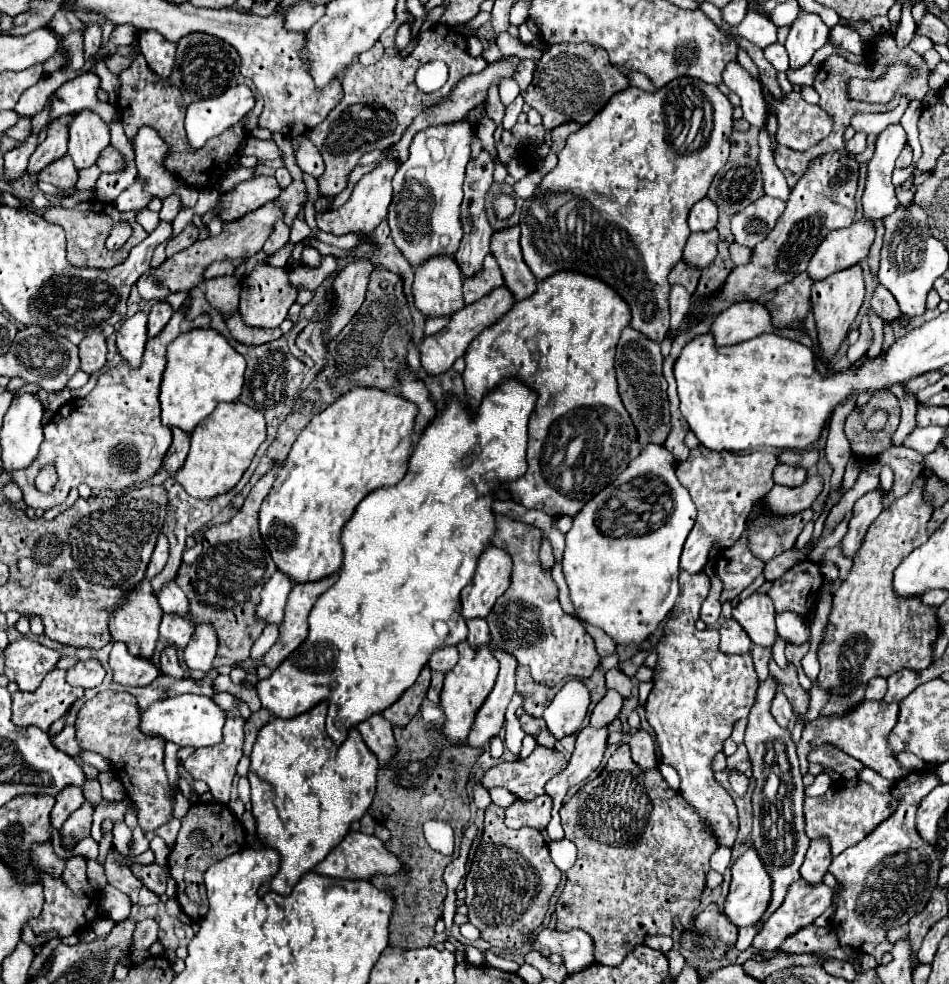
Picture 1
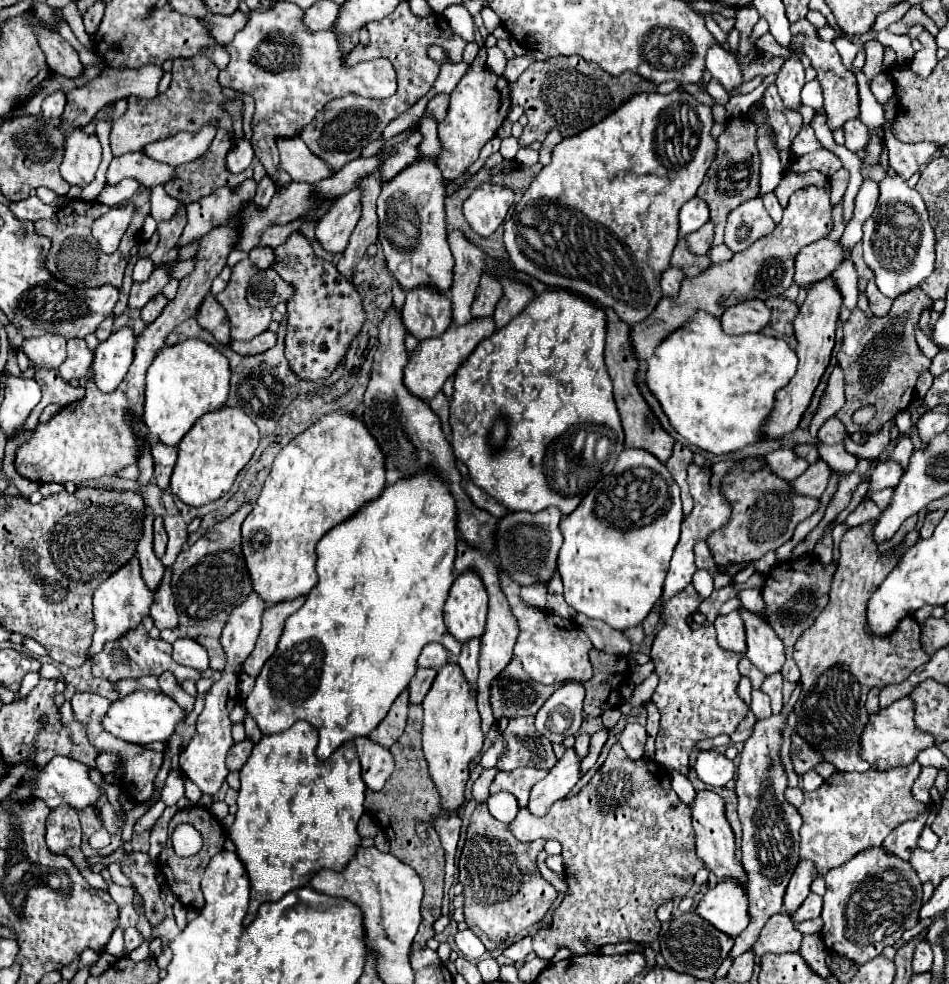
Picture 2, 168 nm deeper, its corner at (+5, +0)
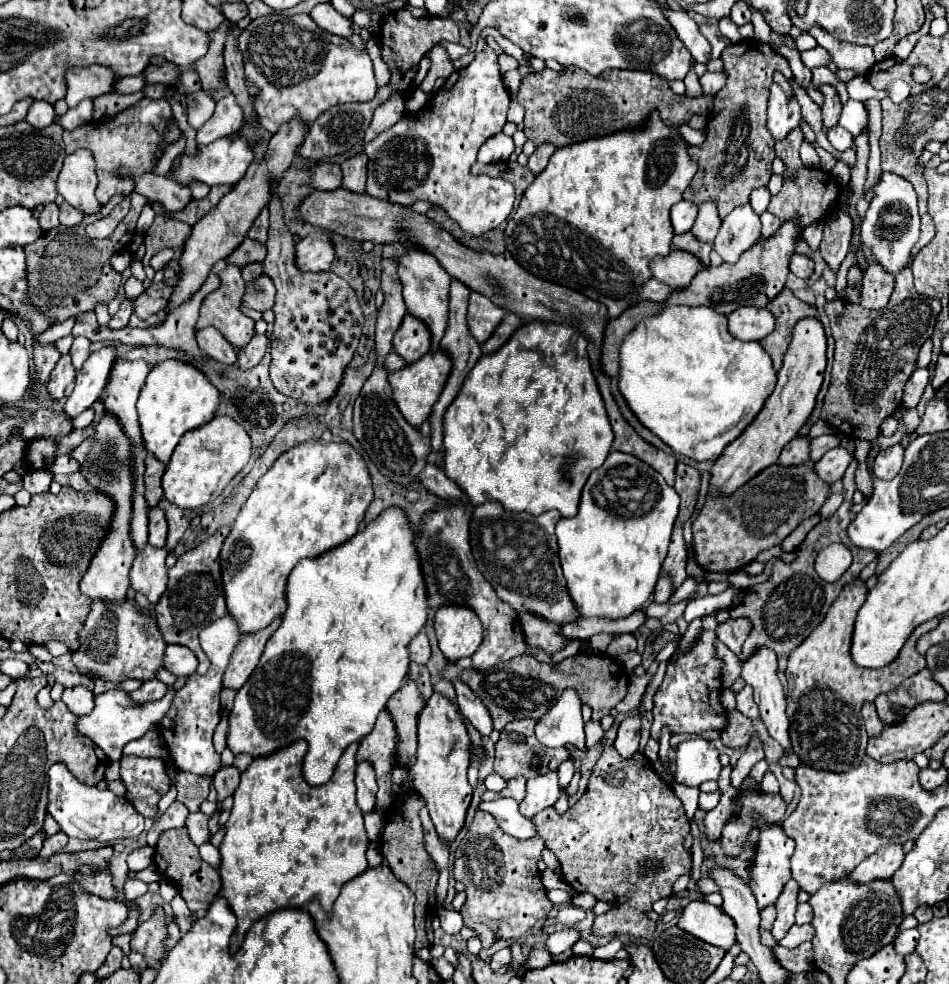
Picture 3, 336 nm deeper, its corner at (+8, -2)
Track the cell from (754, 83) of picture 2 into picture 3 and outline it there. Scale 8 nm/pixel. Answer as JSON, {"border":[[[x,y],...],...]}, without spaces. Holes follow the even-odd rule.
{"border":[[[546,67],[542,71],[528,73],[520,83],[518,93],[512,95],[512,101],[526,109],[524,117],[526,137],[534,145],[550,141],[556,147],[566,147],[586,139],[610,135],[626,127],[636,127],[650,115],[652,109],[660,111],[662,121],[666,125],[678,125],[690,119],[690,115],[694,113],[708,115],[710,107],[714,107],[714,95],[688,97],[674,93],[672,97],[668,83],[654,73],[610,69],[594,77],[576,67],[566,67],[564,71],[552,71]]]}

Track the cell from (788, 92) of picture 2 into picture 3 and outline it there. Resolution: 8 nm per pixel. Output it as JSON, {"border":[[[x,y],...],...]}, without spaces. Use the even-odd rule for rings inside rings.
{"border":[[[778,83],[770,87],[768,101],[768,131],[774,139],[784,139],[802,119],[800,105],[794,95],[788,95]]]}

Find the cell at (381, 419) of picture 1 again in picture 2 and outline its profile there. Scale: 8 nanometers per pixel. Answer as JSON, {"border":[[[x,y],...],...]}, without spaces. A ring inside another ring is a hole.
{"border":[[[331,413],[313,423],[305,433],[297,435],[275,457],[271,473],[253,505],[253,511],[245,517],[241,529],[241,551],[245,557],[247,573],[253,581],[253,591],[267,603],[275,605],[295,597],[305,597],[317,583],[313,561],[315,545],[335,525],[353,517],[363,505],[377,499],[385,489],[385,457],[377,449],[365,423],[349,413]]]}

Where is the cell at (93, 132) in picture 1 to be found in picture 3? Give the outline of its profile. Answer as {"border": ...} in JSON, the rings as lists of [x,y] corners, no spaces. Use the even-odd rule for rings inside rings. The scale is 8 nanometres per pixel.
{"border":[[[78,149],[78,151],[70,153],[64,159],[62,171],[56,181],[58,193],[72,207],[90,215],[90,213],[100,211],[100,203],[94,197],[96,185],[98,185],[98,179],[96,179],[94,155],[90,155],[90,151],[86,151],[86,149]]]}

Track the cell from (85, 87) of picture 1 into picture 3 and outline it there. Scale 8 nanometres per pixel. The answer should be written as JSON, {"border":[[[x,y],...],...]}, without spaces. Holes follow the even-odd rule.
{"border":[[[34,101],[30,111],[28,111],[28,117],[26,121],[30,125],[34,125],[36,129],[44,129],[48,127],[52,121],[54,121],[54,105],[52,103],[42,103],[42,101]]]}

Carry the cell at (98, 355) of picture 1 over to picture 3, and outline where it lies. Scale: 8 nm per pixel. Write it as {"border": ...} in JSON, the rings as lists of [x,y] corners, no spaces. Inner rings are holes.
{"border":[[[70,353],[62,355],[60,361],[56,363],[56,367],[50,373],[50,381],[48,381],[48,391],[54,399],[62,399],[64,397],[64,389],[68,383],[72,383],[76,379],[76,369],[72,367],[72,357]]]}

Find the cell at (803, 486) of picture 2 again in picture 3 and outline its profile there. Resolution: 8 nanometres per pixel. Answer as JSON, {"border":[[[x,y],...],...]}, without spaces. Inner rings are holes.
{"border":[[[834,447],[818,463],[814,463],[814,471],[818,477],[822,477],[824,483],[832,485],[842,479],[850,461],[852,461],[852,455],[844,447]]]}

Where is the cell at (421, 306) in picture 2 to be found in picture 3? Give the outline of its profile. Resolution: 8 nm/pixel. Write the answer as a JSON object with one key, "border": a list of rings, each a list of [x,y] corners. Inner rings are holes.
{"border":[[[406,315],[400,329],[394,335],[394,351],[406,359],[406,363],[418,361],[432,349],[432,335],[422,323],[422,319],[414,315]]]}

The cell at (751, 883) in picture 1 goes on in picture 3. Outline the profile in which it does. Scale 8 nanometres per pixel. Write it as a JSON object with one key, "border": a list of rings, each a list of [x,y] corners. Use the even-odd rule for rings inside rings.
{"border":[[[690,901],[680,915],[678,927],[722,949],[730,949],[736,943],[734,919],[728,919],[720,907],[704,901]]]}

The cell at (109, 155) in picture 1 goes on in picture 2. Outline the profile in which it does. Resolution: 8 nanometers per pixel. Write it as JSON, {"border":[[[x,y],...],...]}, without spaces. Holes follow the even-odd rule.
{"border":[[[125,153],[121,157],[113,157],[107,169],[109,185],[115,185],[123,179],[135,179],[145,187],[155,187],[175,179],[175,169],[171,165],[153,161],[145,153]]]}

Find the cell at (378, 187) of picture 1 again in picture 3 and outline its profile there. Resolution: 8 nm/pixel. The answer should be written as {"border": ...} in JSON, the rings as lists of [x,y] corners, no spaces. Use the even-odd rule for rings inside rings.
{"border":[[[312,231],[300,243],[296,243],[296,265],[302,271],[328,271],[334,255],[334,241],[330,239],[328,231]]]}

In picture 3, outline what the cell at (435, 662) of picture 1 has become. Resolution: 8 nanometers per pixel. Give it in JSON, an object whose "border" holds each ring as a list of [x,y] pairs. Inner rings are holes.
{"border":[[[420,633],[416,635],[416,639],[410,643],[410,659],[418,665],[426,665],[430,661],[430,643],[428,643],[428,635]]]}

